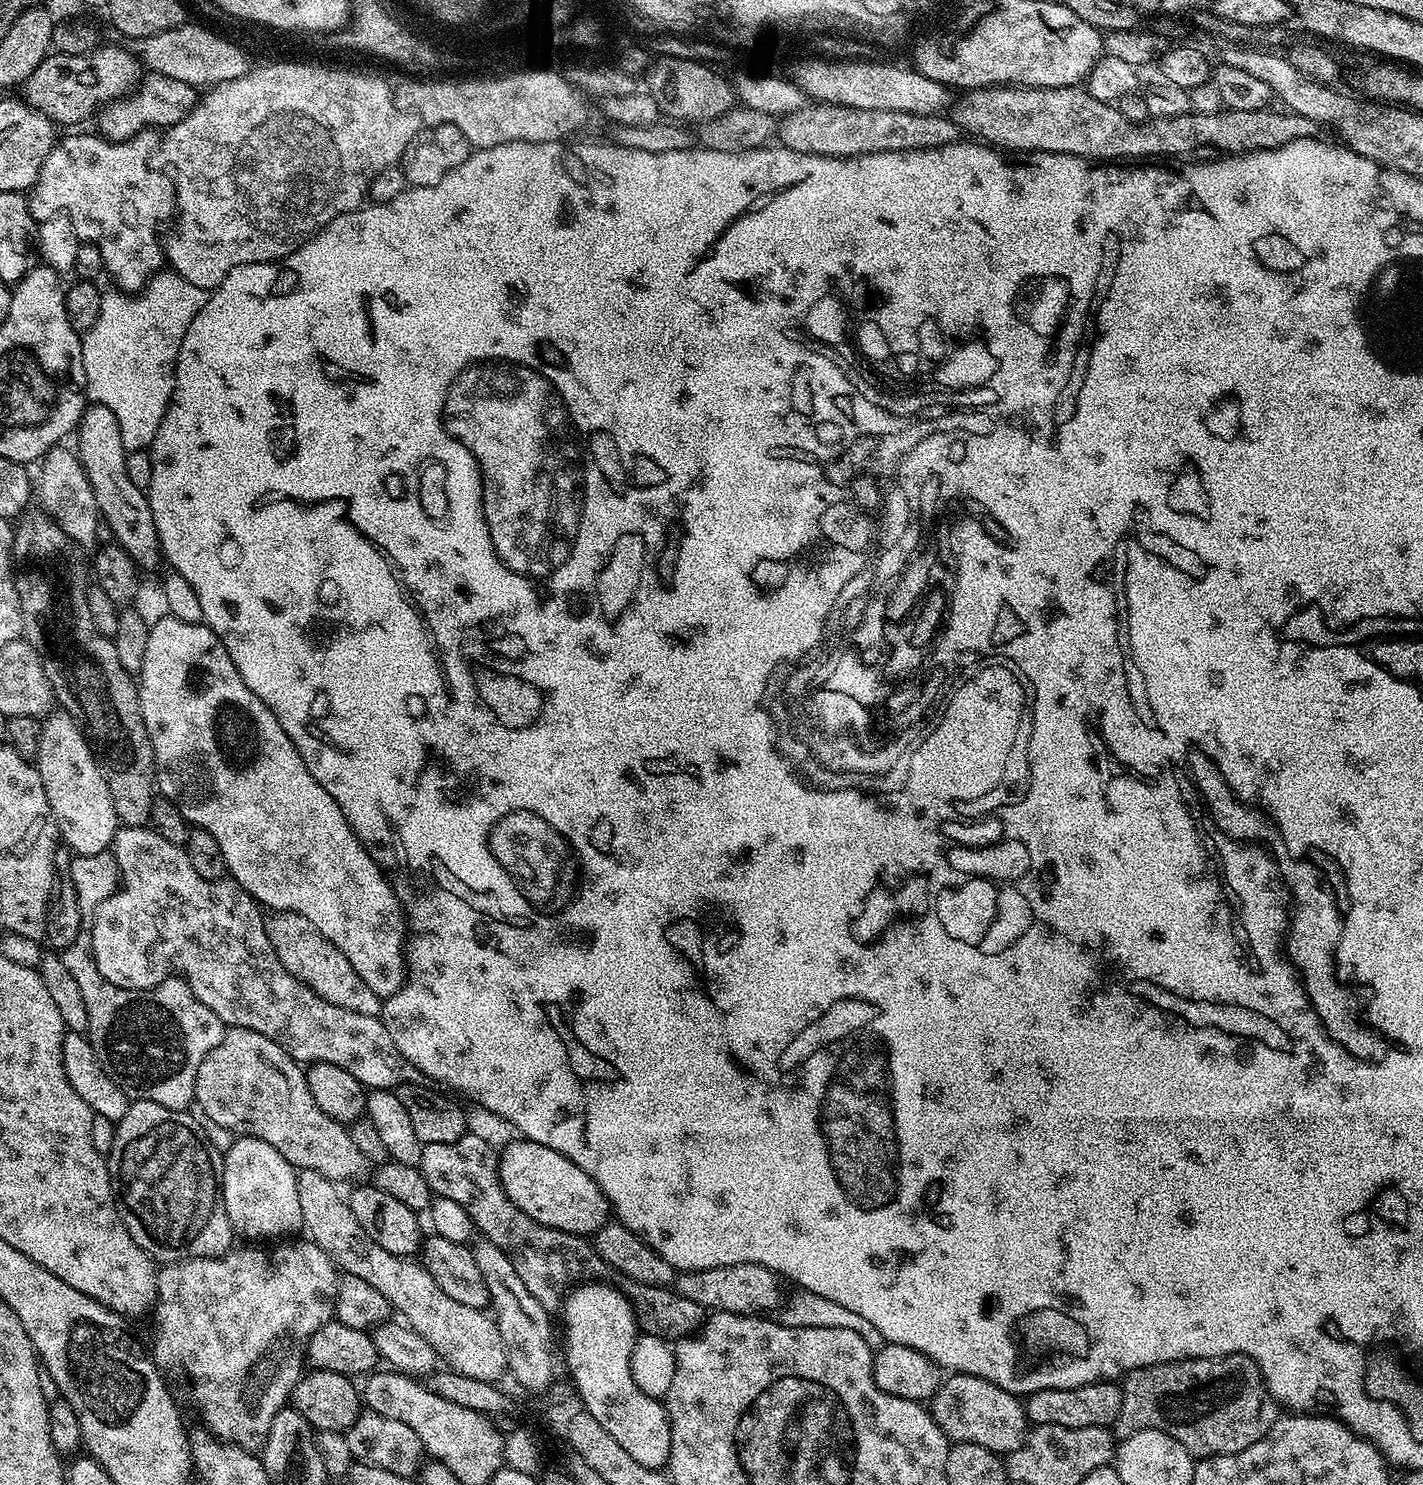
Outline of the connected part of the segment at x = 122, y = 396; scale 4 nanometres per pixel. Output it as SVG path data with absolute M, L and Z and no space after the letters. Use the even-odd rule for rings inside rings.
M161 270L152 279L135 294L121 292L119 290L105 291L100 298L100 309L98 310L98 318L94 322L94 326L89 332L83 333L82 340L84 345L80 348L80 360L84 363L84 384L88 387L86 396L89 401L106 406L107 409L114 414L118 422L118 430L121 431L122 442L125 449L147 449L151 445L153 438L158 434L158 426L162 422L162 418L168 409L168 403L172 401L172 389L174 387L174 377L176 374L176 355L180 352L180 343L186 334L186 330L190 326L190 322L194 322L194 318L202 310L202 306L206 306L210 292L209 289L202 286L194 286L194 282L186 282L186 278L182 278L176 272L171 270Z

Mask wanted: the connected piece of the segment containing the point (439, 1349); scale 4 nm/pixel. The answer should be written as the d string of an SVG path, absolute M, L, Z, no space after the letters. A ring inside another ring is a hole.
M303 1170L297 1175L296 1185L298 1186L298 1206L302 1206L303 1231L310 1237L312 1243L317 1244L323 1252L332 1259L341 1273L362 1278L362 1282L370 1282L382 1298L386 1298L397 1313L401 1312L403 1323L407 1324L422 1336L434 1348L437 1357L444 1360L451 1371L458 1374L466 1374L470 1378L479 1380L499 1381L499 1376L505 1375L508 1368L508 1350L504 1347L504 1339L500 1333L499 1323L487 1315L487 1311L470 1306L462 1306L462 1302L454 1302L450 1294L442 1291L442 1286L434 1282L432 1275L424 1269L423 1263L412 1258L395 1256L390 1250L382 1250L382 1246L376 1240L375 1235L369 1232L365 1225L354 1218L352 1204L347 1199L340 1197L340 1192L335 1183L327 1180L318 1170Z

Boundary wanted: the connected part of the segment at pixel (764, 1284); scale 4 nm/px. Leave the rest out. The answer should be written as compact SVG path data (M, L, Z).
M735 1264L701 1272L680 1272L674 1290L682 1298L698 1302L698 1306L705 1310L752 1314L756 1311L764 1312L766 1308L775 1309L781 1303L780 1284L781 1277L761 1264Z

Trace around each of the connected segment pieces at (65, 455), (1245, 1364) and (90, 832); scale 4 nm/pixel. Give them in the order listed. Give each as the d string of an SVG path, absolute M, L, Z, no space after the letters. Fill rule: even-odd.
M65 446L52 448L39 461L40 480L38 476L39 507L47 512L56 525L63 530L72 543L81 550L90 550L97 547L95 530L102 517L98 510L98 502L94 498L94 490L86 478L84 468L80 464L79 455Z
M1230 1354L1171 1360L1127 1373L1122 1380L1122 1410L1116 1419L1114 1432L1117 1437L1123 1438L1138 1431L1163 1429L1171 1438L1177 1439L1193 1458L1232 1456L1235 1452L1246 1450L1246 1446L1254 1446L1254 1442L1271 1430L1277 1418L1276 1399L1268 1393L1255 1360L1242 1354Z
M53 710L43 717L40 725L38 754L34 763L40 772L42 786L46 790L46 798L50 802L52 812L59 821L58 832L63 843L77 856L109 851L112 839L118 831L118 821L114 810L114 798L110 798L108 777L104 769L96 763L92 746L88 743L88 737L85 736L83 728L66 710Z

